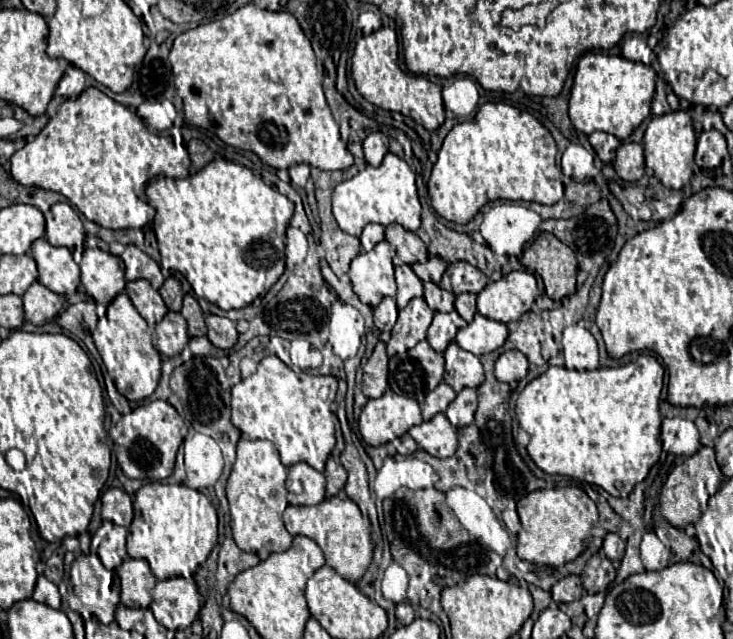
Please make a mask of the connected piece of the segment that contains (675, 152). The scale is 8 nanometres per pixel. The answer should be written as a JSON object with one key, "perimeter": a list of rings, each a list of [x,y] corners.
{"perimeter":[[[671,111],[661,117],[653,117],[643,139],[645,163],[655,177],[669,189],[680,190],[693,175],[697,134],[691,123],[691,115],[685,111]]]}

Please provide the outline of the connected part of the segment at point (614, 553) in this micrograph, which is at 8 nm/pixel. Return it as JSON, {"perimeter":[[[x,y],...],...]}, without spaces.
{"perimeter":[[[607,533],[603,539],[603,551],[611,561],[619,561],[625,553],[625,541],[617,533]]]}

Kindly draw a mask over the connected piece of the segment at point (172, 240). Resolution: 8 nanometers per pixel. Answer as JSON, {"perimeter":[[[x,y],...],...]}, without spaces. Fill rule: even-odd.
{"perimeter":[[[215,159],[199,173],[185,179],[157,177],[147,185],[149,205],[155,207],[153,229],[159,243],[161,267],[183,273],[197,297],[219,305],[223,311],[241,309],[265,295],[285,271],[285,231],[293,217],[293,203],[277,189],[265,185],[251,169]]]}

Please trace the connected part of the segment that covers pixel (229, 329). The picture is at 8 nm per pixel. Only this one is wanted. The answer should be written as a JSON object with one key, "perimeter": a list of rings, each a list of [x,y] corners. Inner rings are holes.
{"perimeter":[[[207,315],[207,337],[213,345],[221,349],[231,349],[237,343],[237,329],[235,323],[227,317],[217,317],[217,315]]]}

